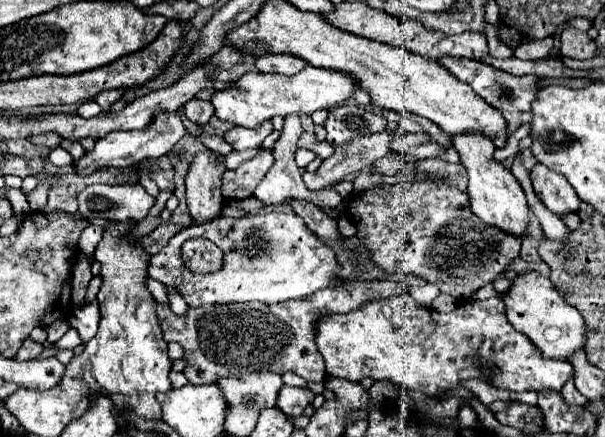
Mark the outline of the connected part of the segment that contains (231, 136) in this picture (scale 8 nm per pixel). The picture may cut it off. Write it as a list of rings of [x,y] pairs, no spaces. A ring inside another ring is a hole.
[[[262,122],[258,128],[254,130],[248,130],[248,128],[230,128],[226,134],[224,134],[224,140],[228,144],[234,146],[234,150],[246,150],[248,146],[260,146],[262,140],[272,132],[272,122]]]

